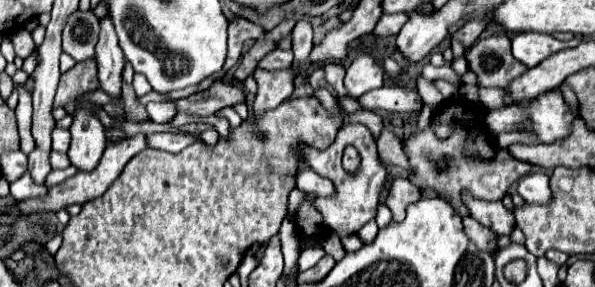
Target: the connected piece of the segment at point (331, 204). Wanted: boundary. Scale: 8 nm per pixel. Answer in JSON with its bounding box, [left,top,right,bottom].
[300,123,386,235]

